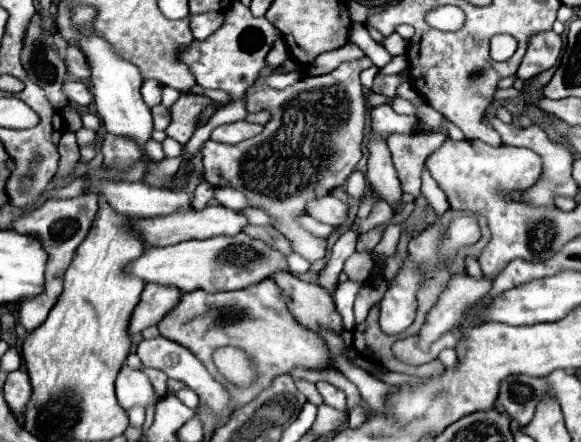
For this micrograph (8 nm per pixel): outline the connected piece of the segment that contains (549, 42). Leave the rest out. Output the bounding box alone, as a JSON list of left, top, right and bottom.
[516,31,562,81]

